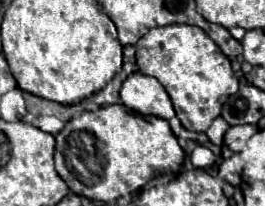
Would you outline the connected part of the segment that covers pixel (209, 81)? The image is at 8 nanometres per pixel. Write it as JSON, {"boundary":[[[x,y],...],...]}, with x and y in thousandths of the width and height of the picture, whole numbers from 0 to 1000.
{"boundary":[[[619,121],[566,141],[513,209],[521,345],[611,403],[649,481],[664,568],[709,636],[777,636],[792,597],[830,568],[838,500],[860,461],[898,442],[898,383],[875,345],[868,286],[815,228],[815,209],[740,121]]]}

